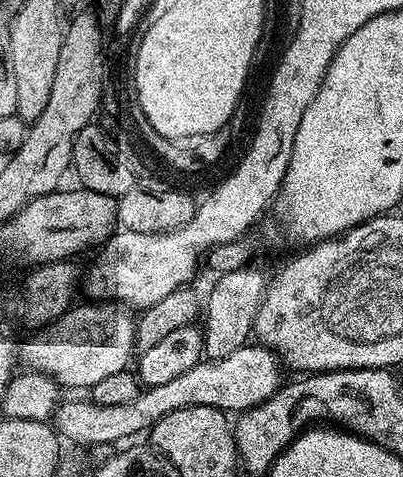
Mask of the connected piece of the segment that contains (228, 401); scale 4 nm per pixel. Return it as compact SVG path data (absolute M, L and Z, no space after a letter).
M245 345L239 347L234 353L230 353L230 357L195 363L190 369L186 369L186 373L174 377L174 381L166 381L166 385L154 385L141 390L140 395L134 397L134 401L129 401L126 405L97 405L87 398L84 398L85 400L65 398L56 408L54 427L61 440L68 442L69 439L80 447L96 447L99 443L120 443L123 439L138 434L139 431L147 432L159 419L183 407L217 407L225 413L249 411L252 407L262 405L280 390L282 386L280 371L282 372L282 364L273 351L259 345Z

